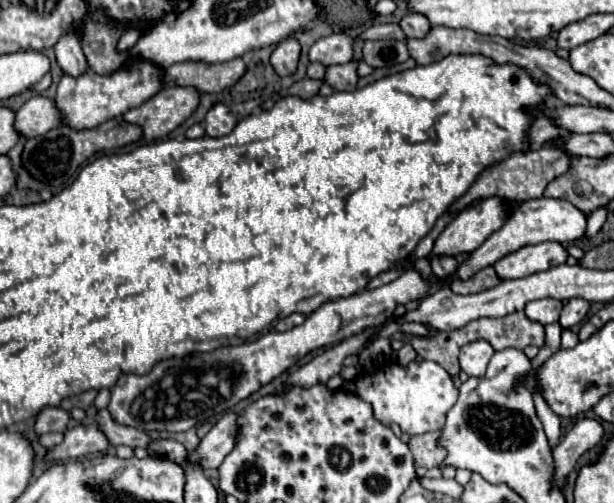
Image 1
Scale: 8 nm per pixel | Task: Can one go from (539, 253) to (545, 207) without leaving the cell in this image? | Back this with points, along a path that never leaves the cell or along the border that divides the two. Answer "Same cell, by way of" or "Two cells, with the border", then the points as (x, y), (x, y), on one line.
Two cells, with the border (493, 266), (506, 254), (515, 252), (530, 244), (554, 241), (566, 245)

